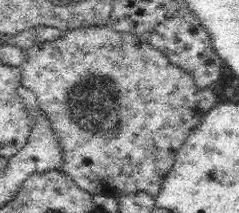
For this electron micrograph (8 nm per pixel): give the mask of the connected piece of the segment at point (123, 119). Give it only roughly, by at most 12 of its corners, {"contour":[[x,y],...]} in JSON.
{"contour":[[130,32],[24,50],[24,85],[93,194],[158,196],[220,104]]}

